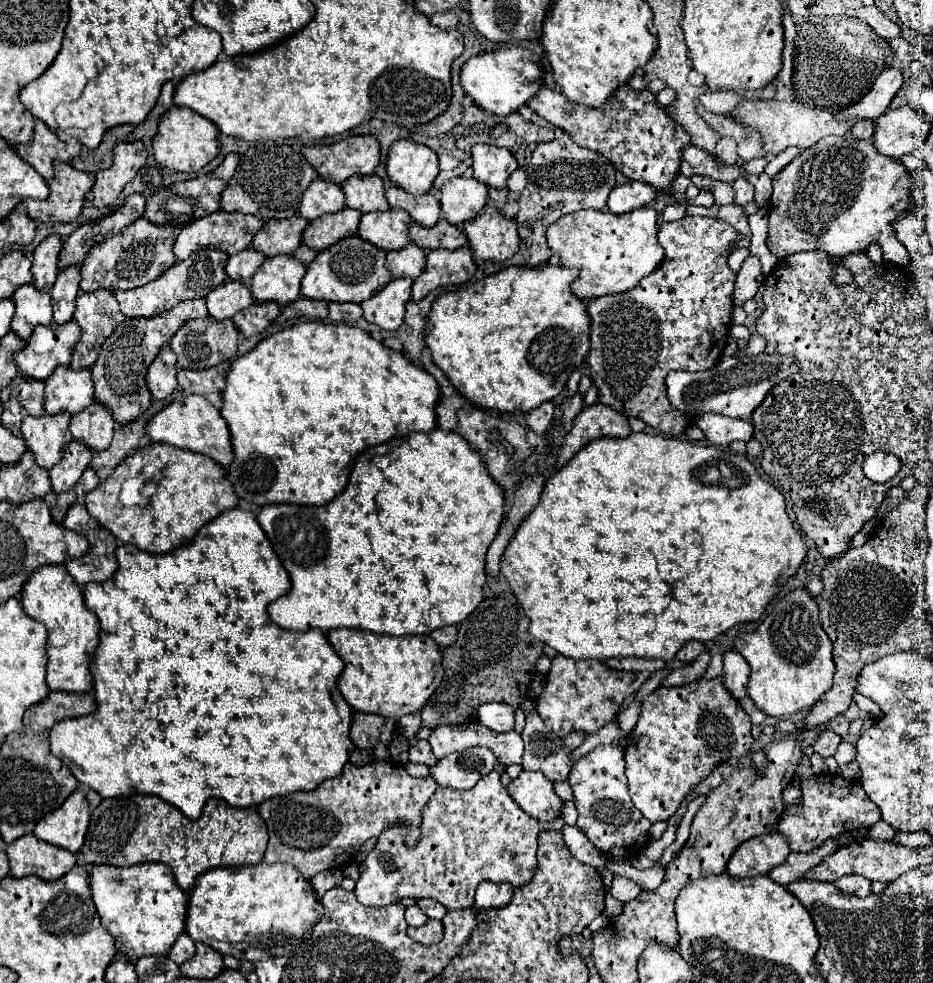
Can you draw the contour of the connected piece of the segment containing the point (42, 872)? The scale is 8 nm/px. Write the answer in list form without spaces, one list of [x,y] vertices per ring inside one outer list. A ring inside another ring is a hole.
[[[26,834],[8,846],[10,874],[14,878],[38,876],[42,880],[58,880],[68,874],[76,864],[76,854],[40,842],[36,836]]]

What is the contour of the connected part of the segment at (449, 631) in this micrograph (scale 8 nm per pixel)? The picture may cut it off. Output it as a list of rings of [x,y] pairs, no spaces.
[[[446,626],[446,628],[434,630],[430,636],[440,648],[446,648],[446,646],[452,646],[456,642],[456,634],[458,634],[458,626]]]

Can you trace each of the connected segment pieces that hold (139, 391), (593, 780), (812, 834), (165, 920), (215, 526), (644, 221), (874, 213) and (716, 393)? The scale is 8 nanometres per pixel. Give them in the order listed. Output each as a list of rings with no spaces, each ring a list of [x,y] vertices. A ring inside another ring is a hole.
[[[194,298],[180,302],[176,308],[164,312],[162,316],[154,318],[136,318],[126,320],[124,326],[116,328],[114,334],[102,344],[102,350],[98,354],[98,360],[92,368],[92,380],[94,380],[94,400],[108,406],[112,410],[112,416],[118,424],[130,424],[138,416],[142,416],[150,408],[150,392],[146,386],[146,370],[160,352],[160,348],[176,334],[176,330],[188,322],[196,320],[200,316],[208,316],[206,312],[206,300]]]
[[[600,744],[580,760],[576,760],[570,772],[570,784],[574,790],[574,804],[578,808],[578,828],[588,840],[612,858],[636,858],[648,842],[650,820],[642,816],[632,804],[628,794],[628,782],[624,774],[624,750],[620,746]]]
[[[820,774],[802,780],[800,788],[804,798],[802,804],[788,806],[776,824],[776,830],[788,838],[790,850],[794,852],[812,852],[830,838],[838,838],[854,828],[870,828],[880,820],[880,810],[872,804],[872,800],[868,800],[858,780],[846,780],[838,774]]]
[[[160,862],[128,868],[86,866],[90,888],[102,926],[116,938],[118,954],[128,960],[142,956],[166,956],[180,934],[184,934],[184,916],[188,894],[178,888],[172,870]]]
[[[240,508],[222,512],[216,520],[212,520],[212,522],[208,522],[204,528],[200,528],[200,532],[196,534],[196,538],[194,538],[190,544],[186,544],[186,546],[182,546],[182,548],[178,548],[178,550],[174,550],[174,552],[170,552],[170,554],[148,554],[148,552],[142,552],[142,550],[136,548],[136,546],[124,544],[124,546],[120,546],[120,548],[116,550],[116,558],[118,558],[120,568],[118,568],[118,572],[114,574],[112,580],[106,580],[106,582],[102,582],[102,584],[88,584],[88,586],[84,588],[86,606],[98,616],[98,620],[100,620],[100,624],[102,624],[100,644],[98,644],[98,648],[96,648],[96,656],[94,656],[94,662],[92,662],[94,694],[96,694],[98,710],[96,710],[94,714],[90,714],[90,716],[80,716],[80,718],[62,720],[62,722],[58,722],[58,724],[52,728],[52,732],[50,732],[50,748],[52,748],[52,754],[58,756],[58,758],[70,768],[70,772],[76,776],[76,780],[78,780],[80,784],[84,784],[84,786],[96,790],[102,798],[116,798],[116,796],[124,796],[124,794],[152,794],[152,796],[158,796],[158,798],[162,798],[164,802],[176,806],[176,808],[182,810],[188,818],[196,820],[196,818],[200,818],[202,808],[204,808],[204,804],[206,804],[208,798],[222,798],[222,800],[226,800],[228,804],[238,806],[238,808],[244,808],[244,806],[258,806],[258,804],[262,804],[264,800],[274,798],[274,796],[292,794],[292,792],[296,792],[296,790],[314,790],[322,780],[332,778],[332,776],[338,776],[338,774],[342,772],[344,764],[348,762],[348,758],[350,758],[350,754],[352,754],[352,750],[354,750],[354,744],[352,744],[352,738],[350,738],[352,708],[342,700],[342,696],[340,696],[340,692],[338,692],[338,688],[336,688],[338,676],[340,676],[340,672],[344,670],[344,662],[342,662],[340,656],[334,652],[334,648],[328,644],[328,638],[326,638],[326,634],[324,634],[322,630],[292,632],[292,630],[284,630],[284,628],[276,626],[274,622],[270,622],[270,618],[268,618],[268,614],[266,614],[266,606],[268,606],[270,602],[278,600],[280,596],[288,594],[288,590],[290,590],[290,576],[288,576],[286,568],[282,566],[282,562],[278,560],[276,552],[272,550],[272,544],[270,544],[268,538],[264,536],[264,530],[260,528],[260,524],[258,524],[258,520],[256,520],[256,516],[254,516],[252,512],[240,510]]]
[[[650,206],[620,216],[608,210],[578,210],[550,224],[546,238],[550,250],[560,258],[562,266],[580,270],[578,278],[572,282],[572,292],[580,300],[588,302],[598,296],[632,290],[642,278],[660,266],[664,248],[656,238],[656,222],[658,214]]]
[[[828,136],[804,150],[792,164],[788,164],[774,180],[770,198],[770,232],[768,244],[772,254],[784,258],[802,250],[824,250],[826,254],[864,252],[870,244],[878,244],[886,252],[886,260],[896,266],[906,266],[906,250],[896,240],[892,222],[916,208],[912,200],[912,174],[898,162],[876,152],[872,140],[856,140],[852,136]]]
[[[762,352],[758,356],[748,356],[742,360],[724,356],[724,360],[720,360],[712,370],[706,372],[670,372],[666,376],[668,398],[674,408],[686,414],[702,416],[704,412],[716,412],[730,418],[750,420],[752,412],[762,404],[770,388],[794,376],[798,370],[800,366],[796,364],[796,360],[784,354]]]

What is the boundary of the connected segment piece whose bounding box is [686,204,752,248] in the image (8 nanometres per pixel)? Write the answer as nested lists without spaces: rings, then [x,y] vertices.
[[[714,204],[712,208],[686,206],[686,212],[688,214],[704,214],[708,218],[718,218],[718,220],[728,222],[730,226],[734,226],[744,236],[744,239],[739,240],[734,247],[749,247],[752,234],[748,223],[748,216],[742,206],[718,206],[718,204]]]

